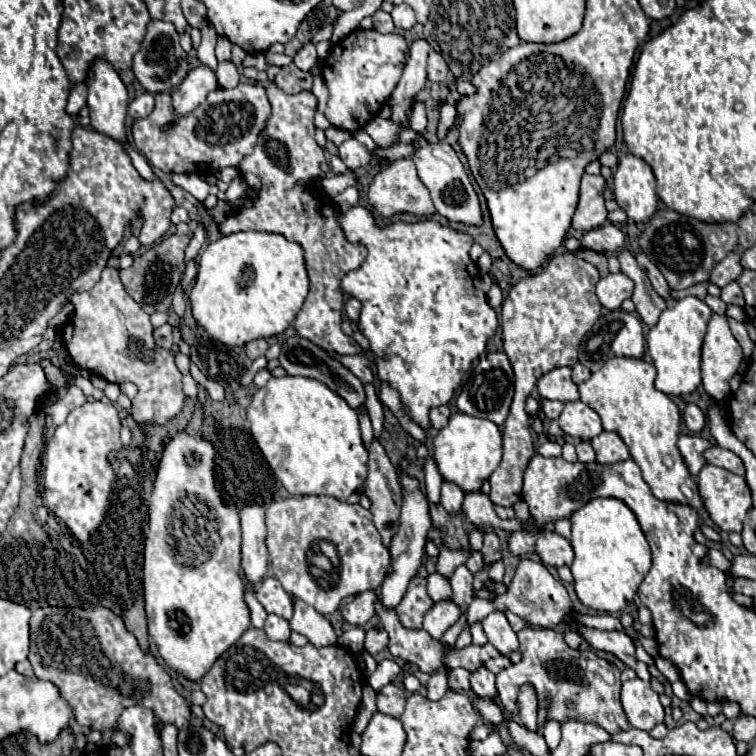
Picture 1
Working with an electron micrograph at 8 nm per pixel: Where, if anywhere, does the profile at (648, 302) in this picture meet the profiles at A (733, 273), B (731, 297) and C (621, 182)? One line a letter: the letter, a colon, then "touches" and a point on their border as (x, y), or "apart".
A: apart
B: apart
C: apart

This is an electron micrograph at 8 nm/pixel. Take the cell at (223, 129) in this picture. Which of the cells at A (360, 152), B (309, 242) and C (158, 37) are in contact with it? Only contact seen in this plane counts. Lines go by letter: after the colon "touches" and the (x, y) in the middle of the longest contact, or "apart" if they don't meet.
A: apart
B: touches (262, 128)
C: touches (162, 91)

